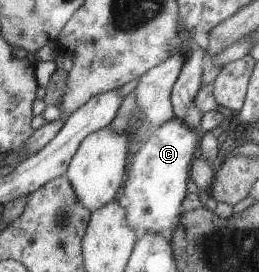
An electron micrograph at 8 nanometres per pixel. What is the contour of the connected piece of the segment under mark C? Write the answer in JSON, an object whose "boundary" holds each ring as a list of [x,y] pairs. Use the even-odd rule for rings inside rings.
{"boundary":[[[172,117],[156,130],[144,133],[144,143],[130,155],[125,169],[125,181],[119,195],[126,197],[128,203],[123,208],[127,227],[141,239],[145,234],[162,234],[168,243],[179,227],[183,217],[183,200],[187,195],[189,169],[197,154],[200,134],[191,131],[178,119]]]}

